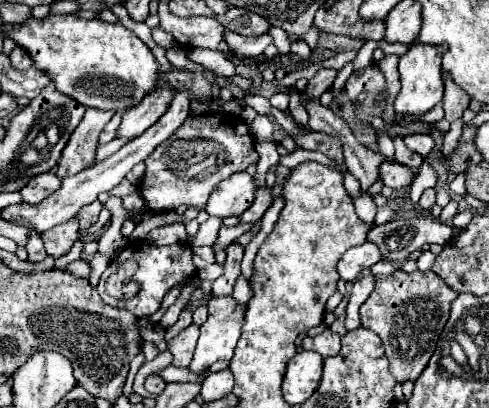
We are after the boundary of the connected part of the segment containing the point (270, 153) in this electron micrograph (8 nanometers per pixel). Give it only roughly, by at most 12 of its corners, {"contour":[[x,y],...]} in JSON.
{"contour":[[258,141],[260,153],[256,187],[266,187],[266,173],[278,165],[274,141]]}

